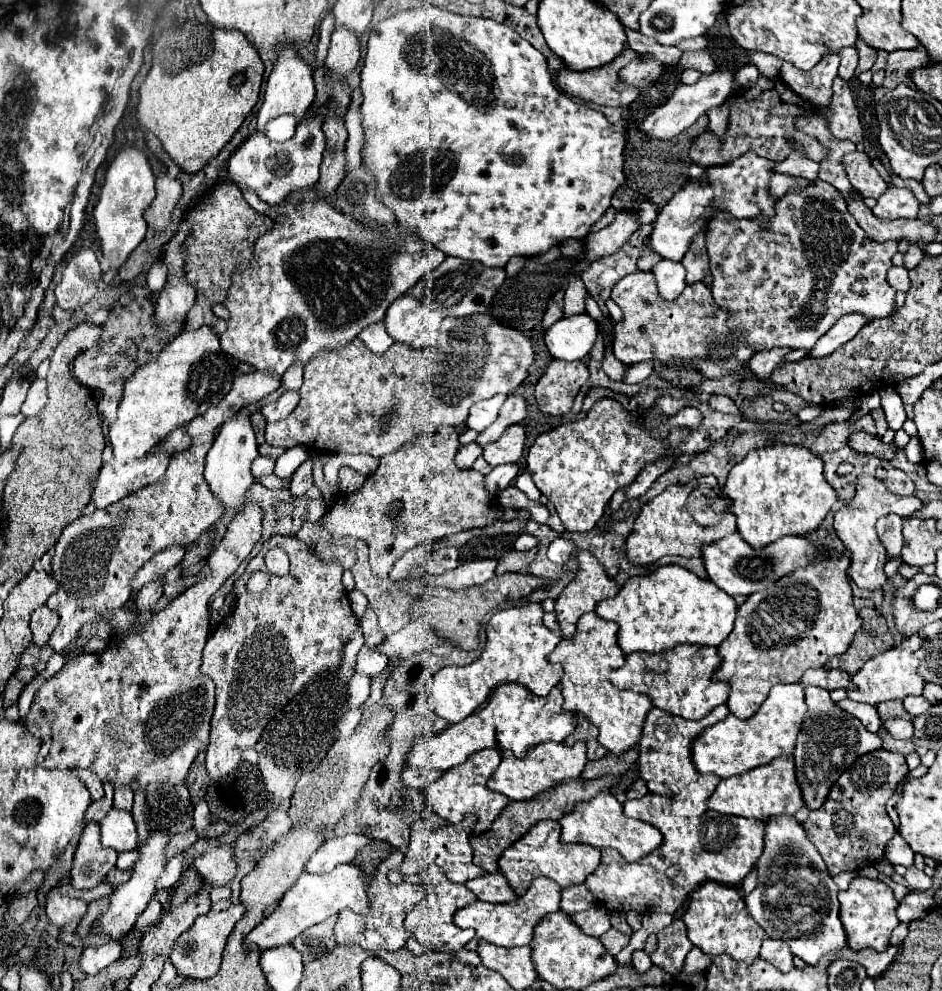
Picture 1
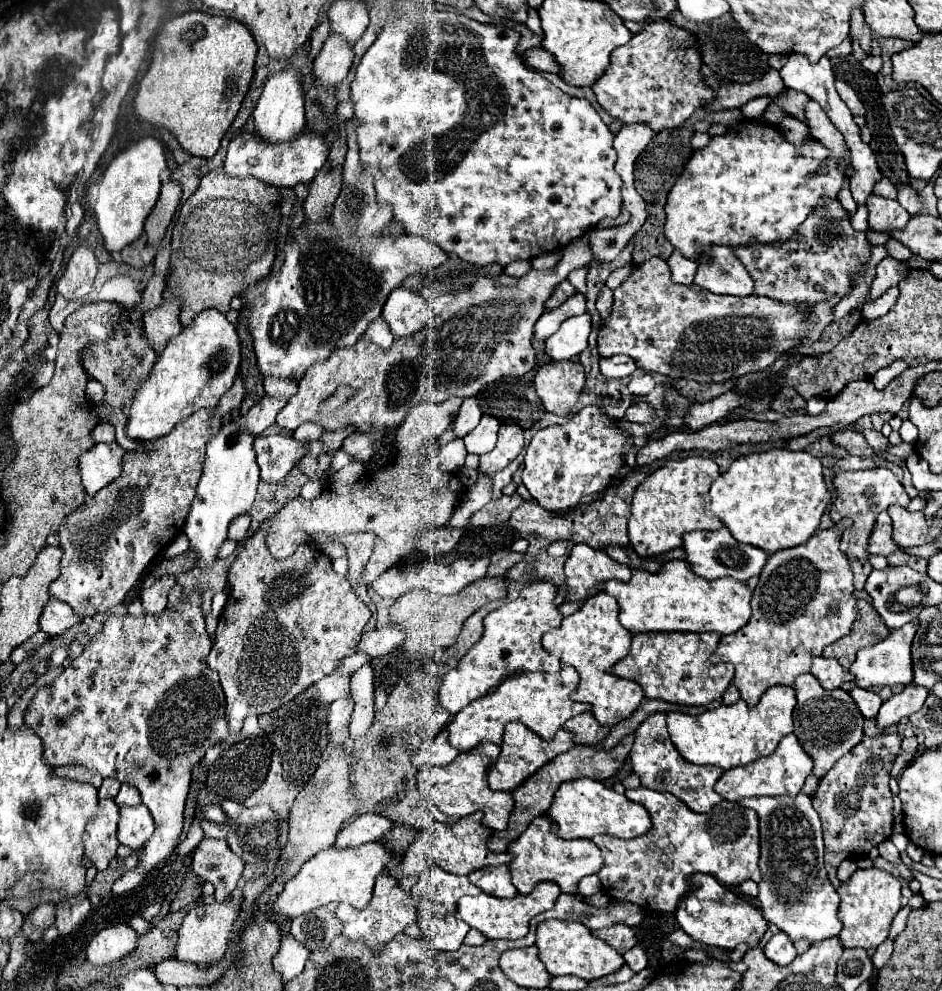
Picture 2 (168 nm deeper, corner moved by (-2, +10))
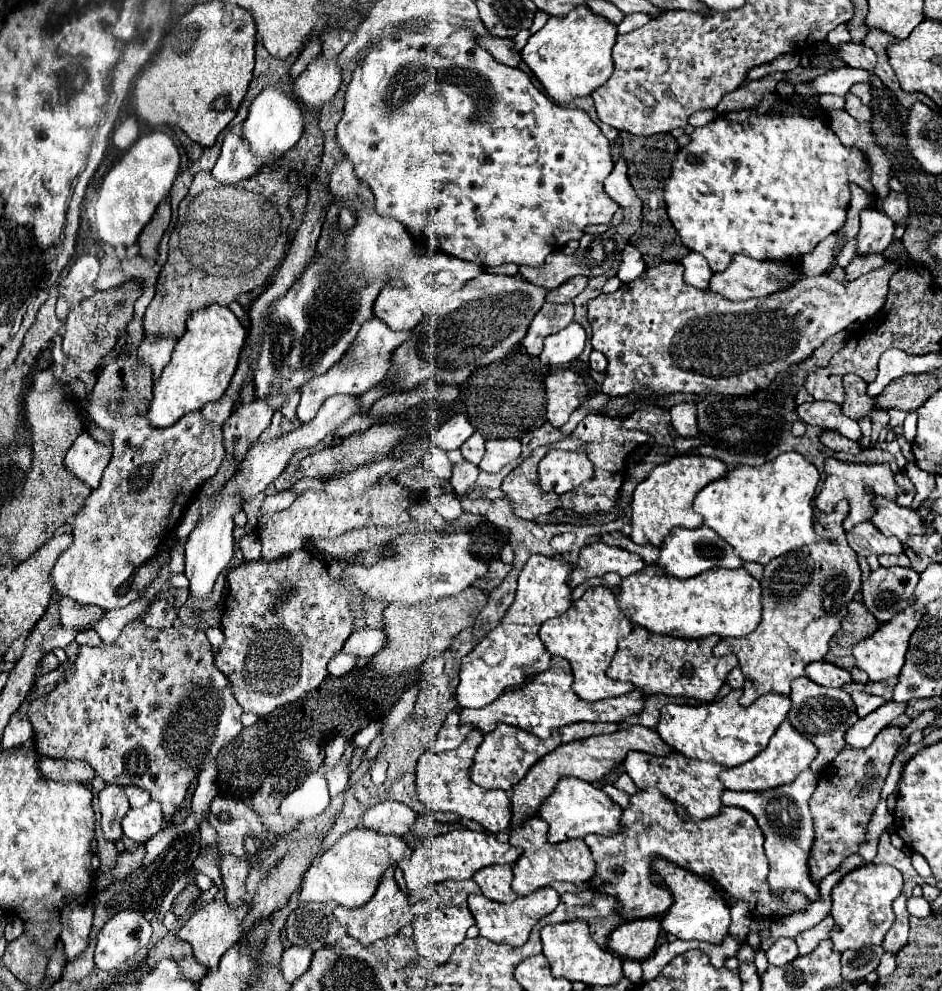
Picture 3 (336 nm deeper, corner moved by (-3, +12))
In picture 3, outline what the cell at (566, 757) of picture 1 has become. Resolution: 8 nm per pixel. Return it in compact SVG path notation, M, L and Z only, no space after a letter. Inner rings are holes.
M497 723L497 727L485 735L483 743L479 745L479 749L475 753L475 763L471 767L471 779L473 779L473 783L477 783L479 787L485 787L485 789L509 791L513 787L513 783L521 781L527 775L527 771L533 767L533 763L537 763L541 757L551 753L559 743L561 743L561 737L559 737L557 729L553 731L551 739L541 741L533 733L521 731L521 729L505 725L505 723Z

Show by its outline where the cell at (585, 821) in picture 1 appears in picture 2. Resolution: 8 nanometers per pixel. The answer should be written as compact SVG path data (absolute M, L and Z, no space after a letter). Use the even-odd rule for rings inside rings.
M574 779L562 783L554 795L546 817L558 825L556 835L560 839L592 839L594 835L612 835L618 839L634 839L650 829L650 815L644 805L618 795L600 781Z

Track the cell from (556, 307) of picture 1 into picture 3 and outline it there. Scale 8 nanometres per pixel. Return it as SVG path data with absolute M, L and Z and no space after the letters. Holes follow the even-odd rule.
M577 275L569 281L565 281L563 285L559 285L557 289L551 289L547 293L547 301L549 303L569 303L575 299L575 295L579 295L587 285L587 277L583 275Z

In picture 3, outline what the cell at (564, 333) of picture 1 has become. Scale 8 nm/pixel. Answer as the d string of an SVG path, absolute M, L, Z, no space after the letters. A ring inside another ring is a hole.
M573 321L563 331L557 331L545 339L545 349L539 355L543 365L563 365L577 359L585 347L585 329L581 323Z

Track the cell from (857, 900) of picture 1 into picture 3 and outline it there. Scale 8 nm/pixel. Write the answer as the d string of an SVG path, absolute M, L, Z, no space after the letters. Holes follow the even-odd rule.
M861 865L847 873L833 889L833 909L831 915L835 919L835 927L831 931L833 949L843 953L847 949L859 949L867 945L881 945L887 931L891 929L893 915L893 899L903 891L901 871L891 865Z

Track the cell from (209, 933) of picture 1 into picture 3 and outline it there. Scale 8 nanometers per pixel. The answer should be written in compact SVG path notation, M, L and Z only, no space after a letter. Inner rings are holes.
M215 899L203 909L199 909L195 915L191 915L191 919L177 933L177 937L181 941L187 941L193 947L193 957L199 963L203 963L209 971L215 971L219 965L219 959L239 941L239 933L241 933L239 925L247 915L247 911L249 911L247 903L235 907L235 905L227 905L223 899Z

